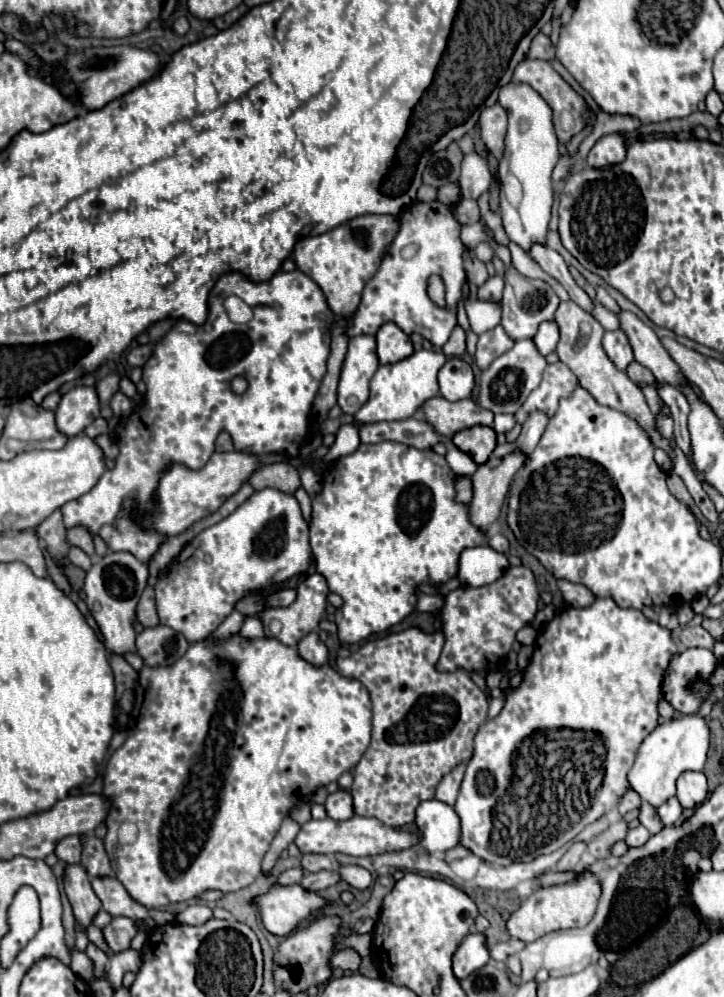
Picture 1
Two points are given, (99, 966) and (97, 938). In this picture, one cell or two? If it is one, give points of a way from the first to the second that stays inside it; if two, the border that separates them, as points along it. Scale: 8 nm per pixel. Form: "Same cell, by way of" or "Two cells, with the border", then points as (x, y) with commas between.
Two cells, with the border (90, 943), (96, 945), (98, 949), (101, 949), (102, 951), (104, 951), (104, 953), (106, 953), (107, 956), (110, 957)

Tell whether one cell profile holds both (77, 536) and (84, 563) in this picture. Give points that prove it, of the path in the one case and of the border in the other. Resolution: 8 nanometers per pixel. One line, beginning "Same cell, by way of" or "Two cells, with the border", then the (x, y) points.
Two cells, with the border (69, 548), (77, 547), (78, 549), (84, 551), (86, 555), (89, 555), (91, 558), (94, 558)

